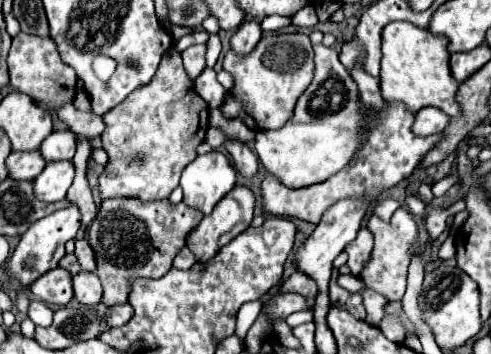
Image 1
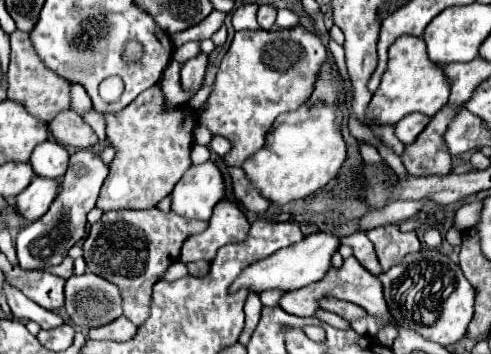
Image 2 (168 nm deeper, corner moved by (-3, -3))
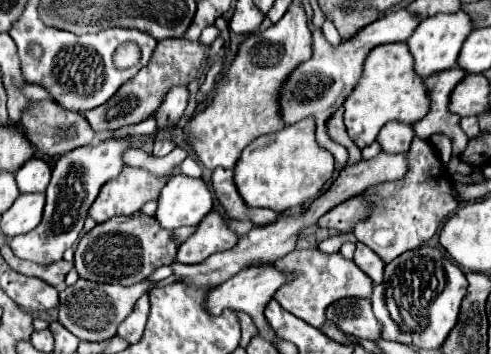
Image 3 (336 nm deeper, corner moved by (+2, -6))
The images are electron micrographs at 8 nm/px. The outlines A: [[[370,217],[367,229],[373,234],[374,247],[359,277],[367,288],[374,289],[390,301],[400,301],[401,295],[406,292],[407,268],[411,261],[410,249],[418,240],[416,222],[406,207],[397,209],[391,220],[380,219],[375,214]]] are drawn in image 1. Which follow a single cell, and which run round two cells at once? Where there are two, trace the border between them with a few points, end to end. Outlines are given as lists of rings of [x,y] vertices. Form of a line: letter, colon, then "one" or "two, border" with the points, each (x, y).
A: one

